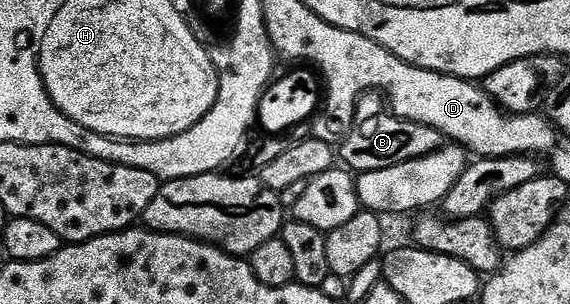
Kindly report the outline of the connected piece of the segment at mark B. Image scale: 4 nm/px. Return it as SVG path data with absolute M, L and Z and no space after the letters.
M394 114L386 115L371 116L368 120L360 119L343 141L341 160L352 173L385 170L385 166L397 166L401 162L421 158L425 154L437 151L441 146L441 137L437 130L421 126L417 122L403 120Z

